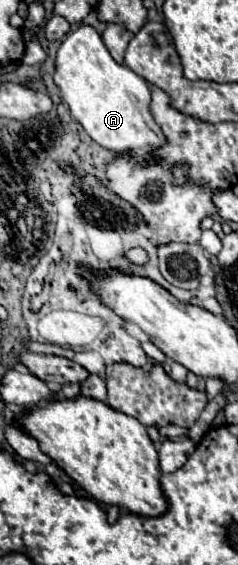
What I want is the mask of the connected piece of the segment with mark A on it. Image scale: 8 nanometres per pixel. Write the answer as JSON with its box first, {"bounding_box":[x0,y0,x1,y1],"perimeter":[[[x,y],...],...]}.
{"bounding_box":[55,25,165,161],"perimeter":[[[81,25],[67,33],[57,49],[55,85],[71,109],[71,115],[83,125],[93,141],[113,153],[133,151],[135,161],[145,161],[147,153],[155,151],[165,141],[159,125],[149,113],[149,85],[127,65],[113,61],[101,35],[91,25]]]}

